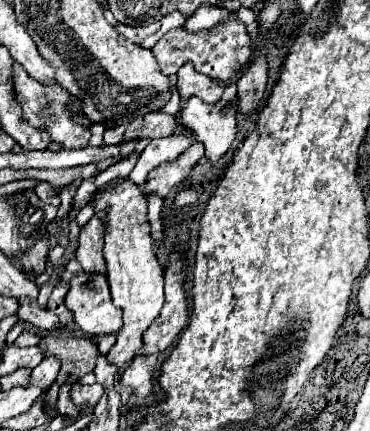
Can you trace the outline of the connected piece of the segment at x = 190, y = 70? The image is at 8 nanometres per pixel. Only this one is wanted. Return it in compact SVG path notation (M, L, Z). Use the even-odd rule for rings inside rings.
M185 64L177 72L177 78L179 78L177 90L179 90L181 100L189 100L191 96L197 96L207 104L215 104L221 100L221 94L225 90L225 86L221 82L195 72L195 68L191 64Z

